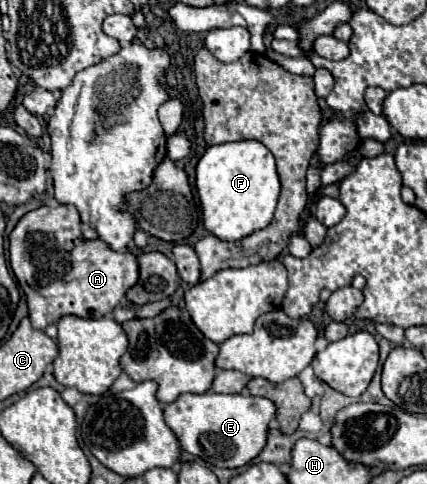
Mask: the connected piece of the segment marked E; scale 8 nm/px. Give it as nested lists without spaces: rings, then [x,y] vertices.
[[[182,394],[164,406],[164,420],[178,436],[182,450],[200,456],[218,468],[240,468],[256,458],[268,440],[270,420],[276,418],[274,402],[262,396],[242,394]]]

